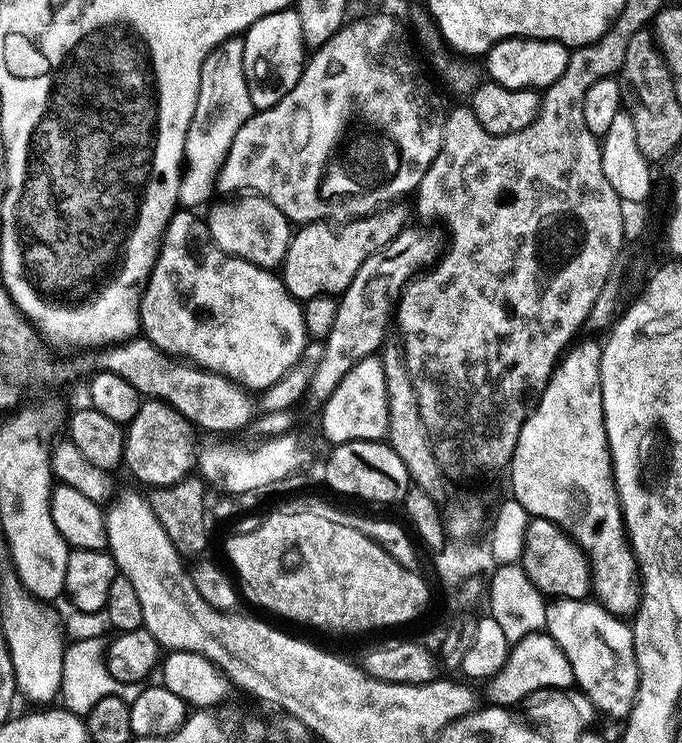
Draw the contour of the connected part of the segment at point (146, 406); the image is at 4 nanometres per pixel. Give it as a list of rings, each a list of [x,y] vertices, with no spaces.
[[[148,400],[141,403],[138,414],[134,414],[134,418],[126,425],[123,463],[126,468],[128,464],[133,478],[149,484],[149,489],[168,488],[185,479],[191,473],[188,471],[193,471],[196,456],[194,448],[192,452],[192,432],[194,433],[193,425],[189,424],[184,416],[178,414],[170,405],[161,404],[159,400]]]

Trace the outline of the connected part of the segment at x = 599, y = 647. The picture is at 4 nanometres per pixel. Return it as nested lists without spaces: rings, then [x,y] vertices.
[[[559,598],[547,605],[544,627],[569,659],[575,687],[588,696],[601,713],[623,717],[632,707],[632,697],[638,690],[631,627],[621,617],[607,612],[599,602]]]

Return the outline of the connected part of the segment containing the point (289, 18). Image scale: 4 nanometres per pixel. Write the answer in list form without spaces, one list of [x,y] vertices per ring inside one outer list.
[[[295,7],[258,18],[243,33],[244,73],[253,109],[273,108],[286,94],[296,92],[306,63],[306,45],[302,38],[302,22]]]

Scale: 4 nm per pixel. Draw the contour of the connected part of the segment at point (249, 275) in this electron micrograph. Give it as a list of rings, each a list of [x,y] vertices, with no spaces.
[[[177,210],[172,215],[172,221],[169,222],[168,229],[164,232],[164,239],[156,253],[156,262],[152,265],[152,272],[149,273],[148,279],[142,288],[140,326],[143,335],[151,344],[158,346],[168,355],[183,358],[185,361],[195,364],[198,368],[204,368],[208,372],[217,372],[220,376],[226,376],[242,388],[263,390],[274,386],[274,382],[282,379],[300,361],[304,347],[310,339],[304,325],[304,310],[301,301],[295,300],[290,295],[286,290],[283,279],[275,271],[260,268],[257,264],[251,264],[237,256],[226,255],[218,245],[212,243],[212,236],[208,233],[207,223],[201,217],[199,220],[196,215],[197,213],[192,210]]]

